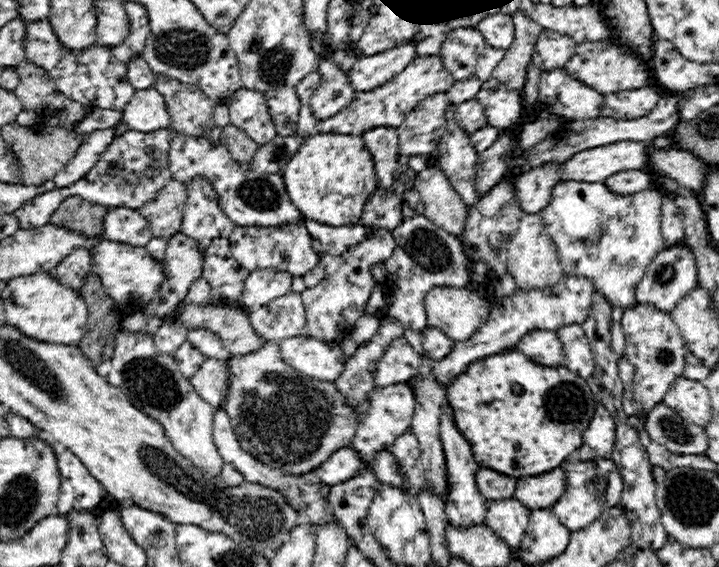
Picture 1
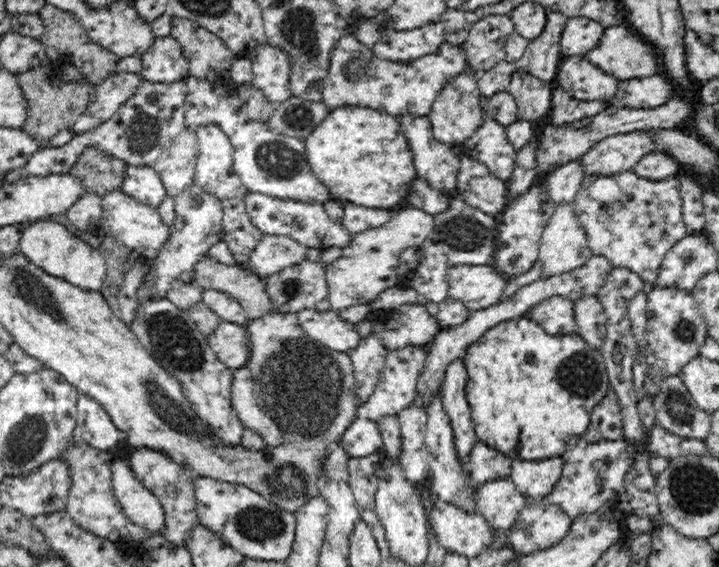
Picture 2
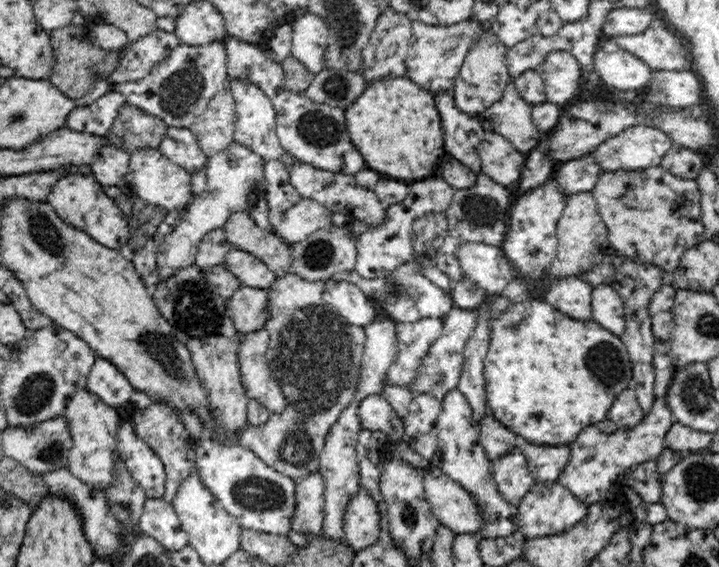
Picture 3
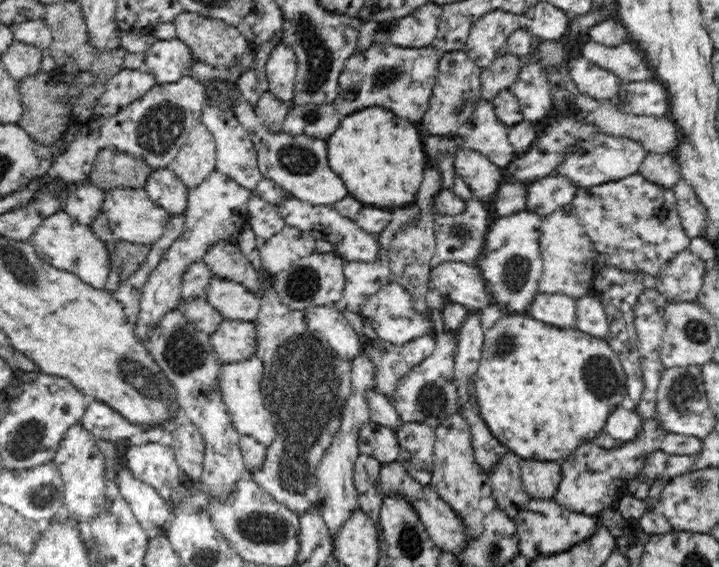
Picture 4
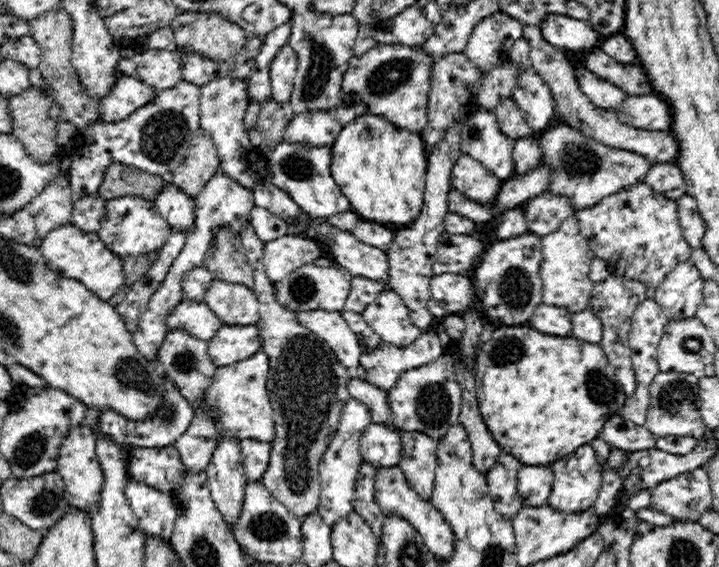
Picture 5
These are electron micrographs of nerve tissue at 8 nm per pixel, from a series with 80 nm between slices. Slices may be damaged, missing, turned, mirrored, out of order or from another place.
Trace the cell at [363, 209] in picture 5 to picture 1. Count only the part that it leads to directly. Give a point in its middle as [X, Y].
[330, 177]

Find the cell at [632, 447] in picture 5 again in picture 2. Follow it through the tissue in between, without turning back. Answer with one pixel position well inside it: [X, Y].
[607, 418]

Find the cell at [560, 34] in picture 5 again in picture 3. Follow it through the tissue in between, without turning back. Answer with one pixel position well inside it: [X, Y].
[570, 0]

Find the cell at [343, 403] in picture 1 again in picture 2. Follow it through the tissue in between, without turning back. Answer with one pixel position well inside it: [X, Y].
[310, 392]

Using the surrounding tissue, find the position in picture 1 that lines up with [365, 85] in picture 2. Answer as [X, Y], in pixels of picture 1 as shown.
[340, 113]

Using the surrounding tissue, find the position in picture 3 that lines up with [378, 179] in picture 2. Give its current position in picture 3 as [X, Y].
[403, 146]

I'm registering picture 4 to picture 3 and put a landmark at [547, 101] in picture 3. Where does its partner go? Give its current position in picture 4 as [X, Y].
[519, 117]

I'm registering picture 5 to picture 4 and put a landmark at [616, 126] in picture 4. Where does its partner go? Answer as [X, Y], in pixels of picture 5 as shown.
[619, 138]

